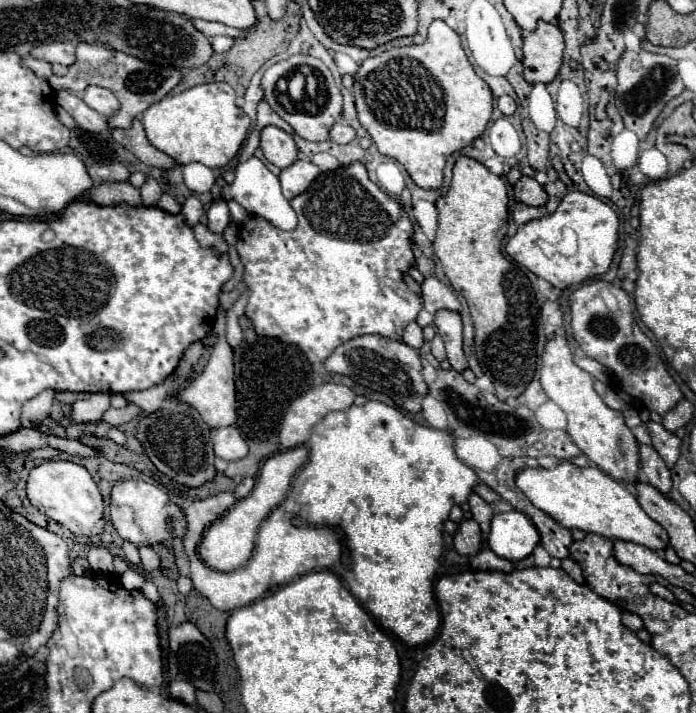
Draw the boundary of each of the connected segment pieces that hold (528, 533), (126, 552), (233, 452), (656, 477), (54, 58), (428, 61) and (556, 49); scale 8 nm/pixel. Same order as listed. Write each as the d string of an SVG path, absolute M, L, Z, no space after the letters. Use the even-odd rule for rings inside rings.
M517 510L501 512L491 520L487 544L499 558L519 562L533 554L535 546L539 544L539 532L535 532L535 526L525 514Z
M123 542L123 556L125 556L125 560L129 562L129 564L133 564L133 566L141 566L141 560L139 560L139 552L137 552L137 546L135 544L131 544L131 542Z
M233 426L217 428L213 434L213 446L215 446L215 454L227 462L241 460L247 456L247 444Z
M639 446L639 454L641 454L641 470L645 480L657 488L661 494L669 494L671 492L671 472L665 466L665 462L661 460L661 456L651 448L651 446Z
M51 42L51 44L41 44L39 48L31 50L33 58L45 60L45 62L59 62L63 66L75 64L75 46L71 42Z
M443 20L431 22L423 44L387 48L381 54L363 60L355 74L353 96L357 118L373 138L377 150L403 164L411 180L419 188L427 190L439 188L443 184L443 166L447 158L481 136L493 112L493 94L489 86L475 74L473 66L469 64L461 48L459 34Z
M539 20L537 30L523 40L523 76L529 84L551 82L561 66L563 34L555 24Z

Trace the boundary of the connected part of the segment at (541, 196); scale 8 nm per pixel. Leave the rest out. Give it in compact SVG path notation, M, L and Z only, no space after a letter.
M521 176L521 180L513 186L513 196L517 202L527 204L527 206L543 206L547 202L547 192L543 190L543 186L537 184L537 180Z

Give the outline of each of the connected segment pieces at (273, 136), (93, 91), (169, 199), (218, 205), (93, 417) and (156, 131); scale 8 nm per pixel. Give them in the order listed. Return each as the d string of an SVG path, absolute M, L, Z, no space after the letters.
M275 126L263 128L261 150L263 150L265 158L279 168L287 168L289 164L293 164L297 160L297 146L295 146L293 138Z
M89 86L83 92L83 102L87 106L91 106L93 110L97 110L103 116L111 116L113 112L117 112L119 108L119 100L115 98L115 94L107 88L99 88L99 86Z
M163 193L157 207L165 212L169 212L169 214L179 214L179 212L181 212L181 206L177 204L177 200L169 193Z
M213 202L213 206L207 210L207 228L213 234L223 234L223 230L229 224L229 210L225 202Z
M93 392L89 400L77 400L71 404L69 418L75 424L81 422L97 422L105 410L109 408L109 394L105 392Z
M213 82L181 94L169 94L161 102L151 104L143 112L143 126L149 142L177 164L201 162L209 168L225 168L237 156L247 136L249 116L235 104L235 92L229 84Z

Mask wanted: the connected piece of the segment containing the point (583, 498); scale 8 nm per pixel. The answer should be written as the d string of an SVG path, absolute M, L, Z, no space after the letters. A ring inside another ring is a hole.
M561 462L553 470L525 468L517 474L515 482L523 490L523 494L533 502L533 506L553 516L565 528L577 528L611 540L643 544L645 548L651 548L655 552L665 550L669 544L667 532L645 514L635 494L627 486L615 482L597 466L577 468L571 462Z

